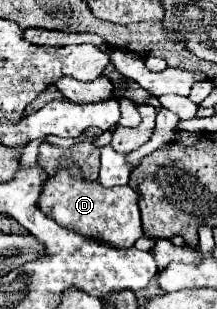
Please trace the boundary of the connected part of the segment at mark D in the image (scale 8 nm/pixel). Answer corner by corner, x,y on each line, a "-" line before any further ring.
71,163
57,169
55,175
49,175
41,189
39,209
55,223
67,229
75,229
79,235
93,237
101,243
123,249
131,247
143,235
137,201
139,197
129,185
103,187
97,181
87,181
81,173
81,167
77,163

